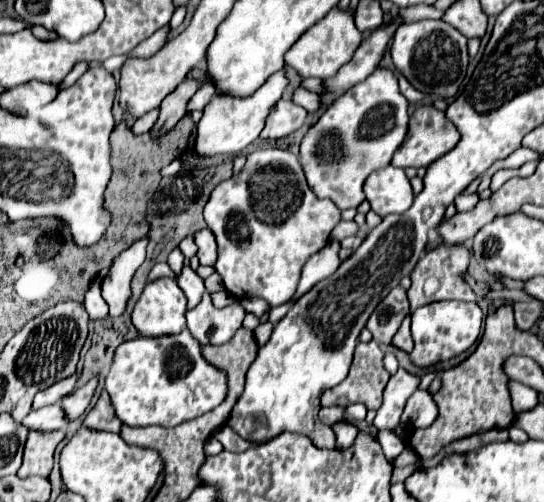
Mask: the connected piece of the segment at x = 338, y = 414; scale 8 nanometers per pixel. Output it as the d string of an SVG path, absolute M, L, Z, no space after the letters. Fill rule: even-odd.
M341 406L322 407L318 416L325 424L332 425L345 418L345 408Z

